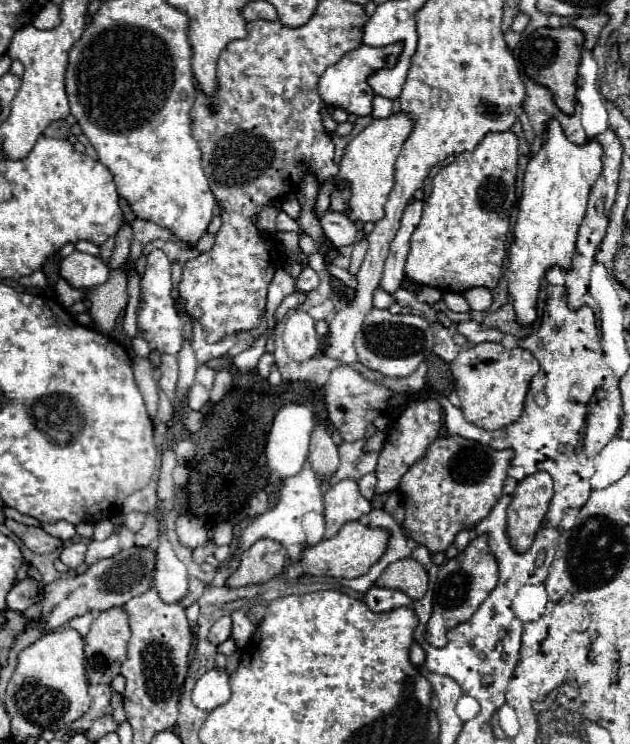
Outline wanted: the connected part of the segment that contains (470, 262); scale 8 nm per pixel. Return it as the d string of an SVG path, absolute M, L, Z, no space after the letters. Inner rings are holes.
M489 132L473 152L461 152L457 154L457 158L443 166L435 178L433 178L433 190L431 194L425 198L423 202L423 216L421 216L421 222L419 222L419 228L415 228L413 236L411 236L411 248L409 248L409 256L407 256L407 262L405 262L405 274L419 282L419 284L425 284L425 286L433 286L441 292L465 292L469 288L475 288L475 286L485 286L489 290L493 290L501 278L501 270L503 270L503 260L505 260L505 238L507 238L507 232L509 232L509 208L513 206L515 202L515 178L517 178L517 148L519 148L519 140L513 132Z

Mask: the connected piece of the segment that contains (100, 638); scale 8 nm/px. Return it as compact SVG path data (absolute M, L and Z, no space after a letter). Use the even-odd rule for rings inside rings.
M111 608L95 618L89 634L85 636L85 656L87 656L85 666L91 684L111 684L111 680L121 672L121 664L127 658L129 638L131 638L131 630L123 608Z

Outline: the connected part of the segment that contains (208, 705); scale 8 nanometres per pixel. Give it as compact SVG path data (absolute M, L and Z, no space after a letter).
M221 668L207 670L193 688L193 704L205 712L225 704L231 696L229 690L229 674Z

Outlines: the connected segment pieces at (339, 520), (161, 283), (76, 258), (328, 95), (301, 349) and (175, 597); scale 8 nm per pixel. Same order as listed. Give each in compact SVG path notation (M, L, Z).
M355 478L339 480L329 486L323 494L325 502L325 538L331 538L339 532L345 522L359 520L363 514L371 510L369 500L365 500L359 492Z
M153 250L147 256L147 266L141 276L141 300L137 306L137 334L147 340L151 350L177 356L185 340L193 340L193 318L185 312L185 300L171 296L171 262L163 250Z
M75 250L61 262L61 276L75 288L91 288L109 278L109 268L101 258Z
M361 44L359 48L347 52L337 64L333 64L325 70L325 74L319 78L319 84L317 84L319 96L323 98L323 102L327 106L339 106L347 114L371 116L375 92L367 84L367 78L371 74L375 74L379 68L393 68L395 60L399 60L401 50L403 50L403 44L389 44L389 46L383 46L383 48L371 48L367 44Z
M293 312L285 320L285 334L283 334L283 344L289 354L289 358L303 362L313 356L317 356L321 340L315 332L315 322L309 314L305 312Z
M165 532L157 546L157 568L153 576L153 586L165 604L179 602L189 592L189 576L185 564L175 556Z

